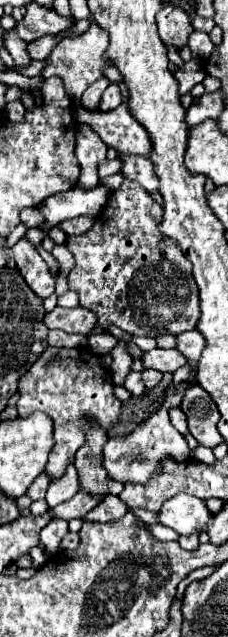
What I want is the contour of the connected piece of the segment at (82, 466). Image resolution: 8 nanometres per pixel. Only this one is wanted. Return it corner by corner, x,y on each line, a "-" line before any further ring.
91,419
89,433
85,433
85,445
77,449
75,467
79,473
79,483
91,493
91,495
103,495
105,493
105,479
107,471
103,469
101,449
107,441
107,433

